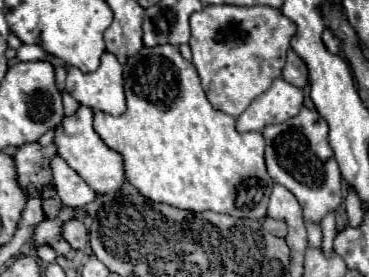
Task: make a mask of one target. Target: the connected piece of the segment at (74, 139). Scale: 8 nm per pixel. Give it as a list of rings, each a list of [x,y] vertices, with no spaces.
[[[78,106],[78,110],[72,116],[64,116],[62,122],[54,128],[54,144],[58,148],[58,156],[62,156],[72,170],[94,190],[100,194],[114,194],[124,184],[124,168],[122,168],[122,156],[118,152],[106,148],[106,144],[100,140],[100,136],[92,128],[94,112],[88,106]]]

